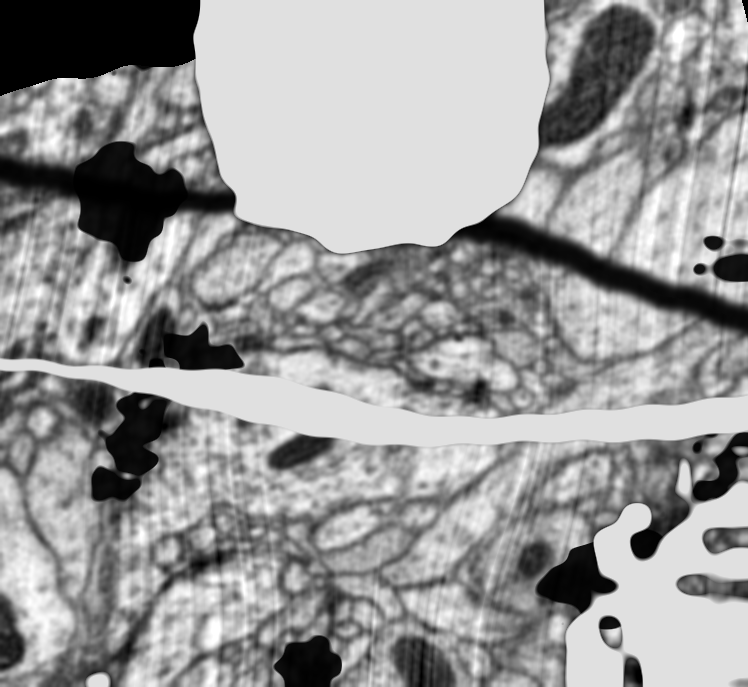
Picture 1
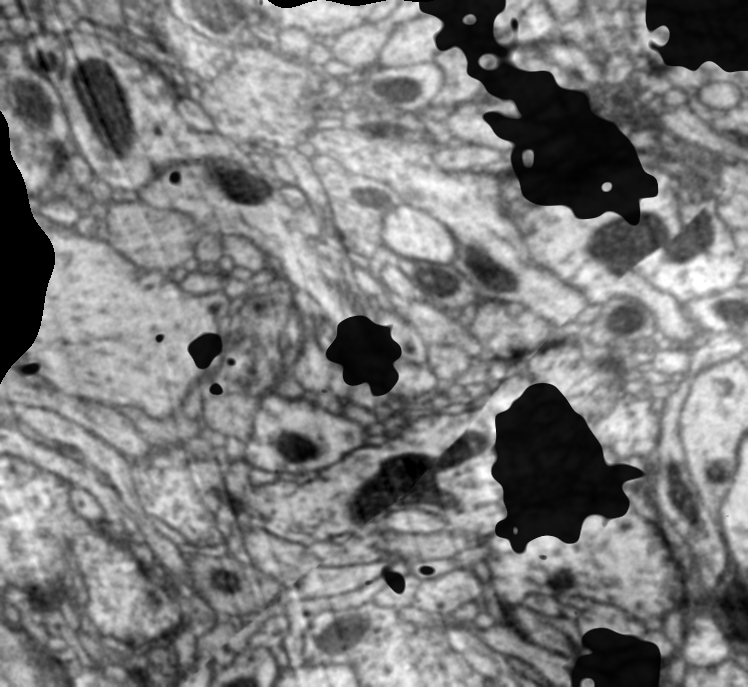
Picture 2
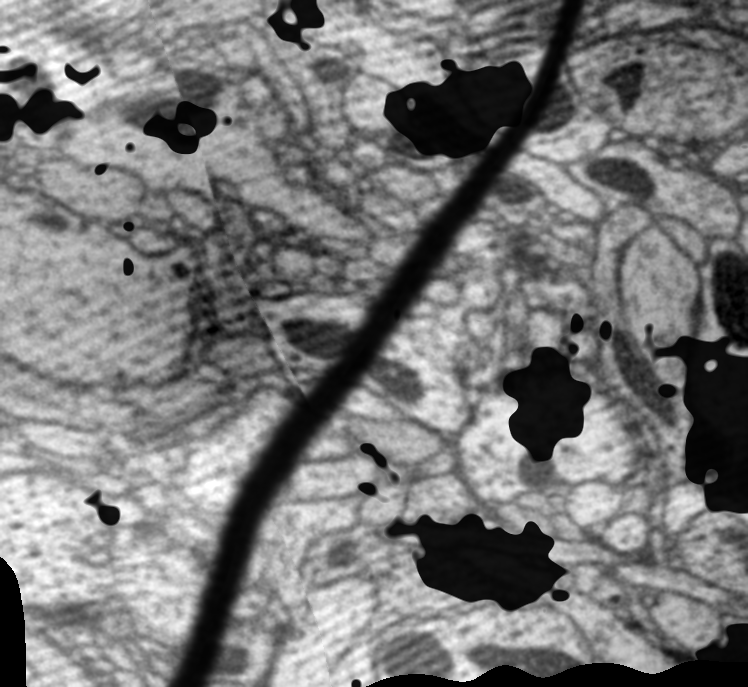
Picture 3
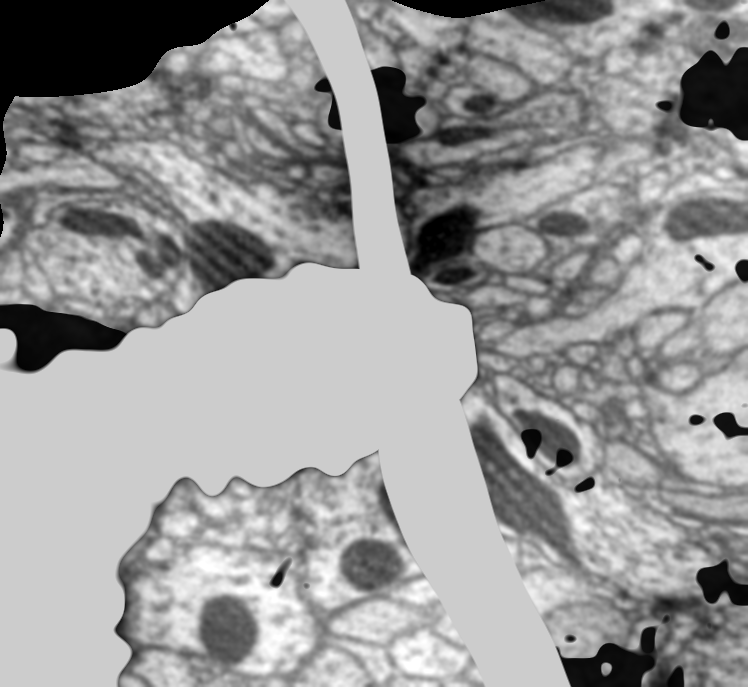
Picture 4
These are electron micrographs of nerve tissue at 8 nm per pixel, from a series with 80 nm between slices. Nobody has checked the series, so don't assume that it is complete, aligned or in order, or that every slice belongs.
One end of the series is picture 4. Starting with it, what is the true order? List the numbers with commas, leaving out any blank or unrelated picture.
4, 3, 2, 1

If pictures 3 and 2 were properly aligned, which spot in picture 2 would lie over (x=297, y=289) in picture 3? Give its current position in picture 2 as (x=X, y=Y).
(x=306, y=393)

